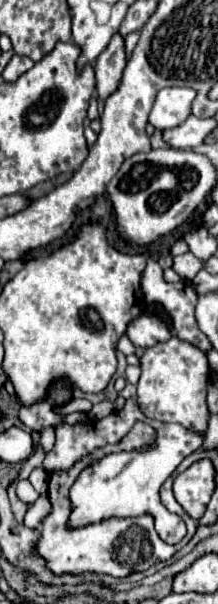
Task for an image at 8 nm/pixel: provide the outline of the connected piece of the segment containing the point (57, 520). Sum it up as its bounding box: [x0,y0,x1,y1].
[39,462,199,578]

